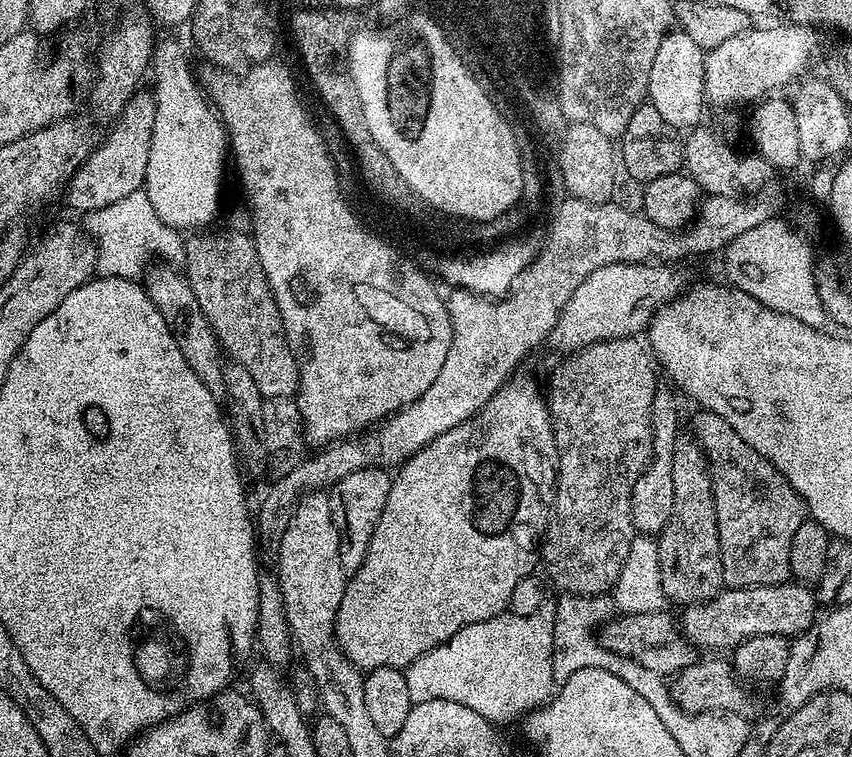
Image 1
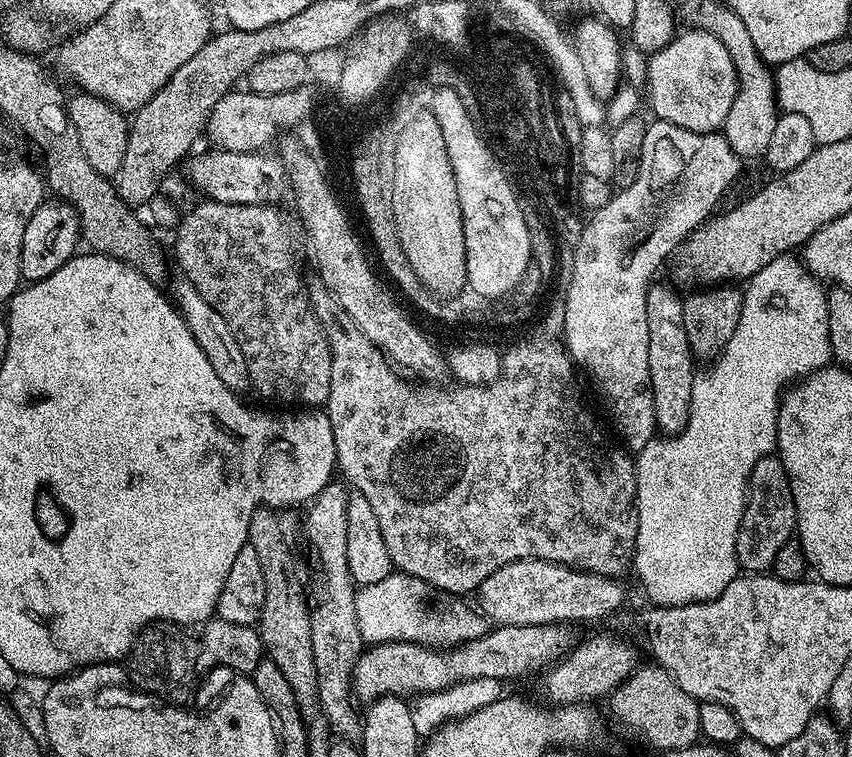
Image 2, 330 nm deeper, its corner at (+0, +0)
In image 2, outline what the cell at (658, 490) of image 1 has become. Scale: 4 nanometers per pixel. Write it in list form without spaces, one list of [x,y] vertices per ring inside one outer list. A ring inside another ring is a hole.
[[[653,283],[646,294],[646,330],[650,330],[650,386],[654,398],[654,414],[656,426],[661,433],[675,434],[683,430],[688,421],[692,405],[692,383],[696,381],[697,373],[692,372],[694,357],[690,350],[690,342],[686,338],[684,325],[684,301],[681,293],[667,288],[664,284]]]

